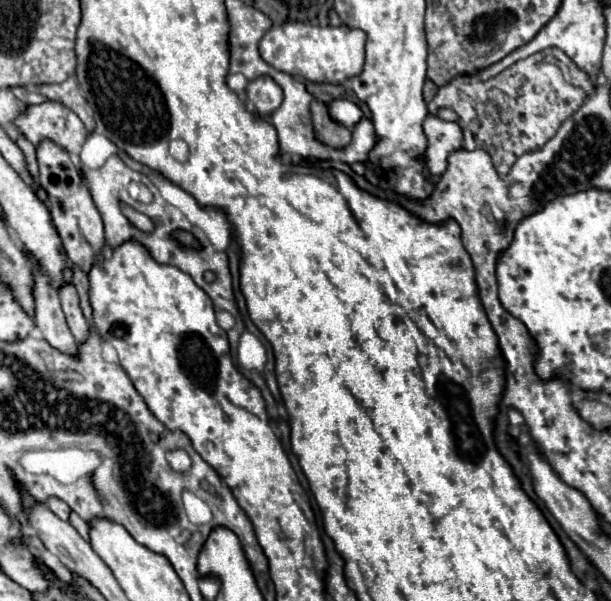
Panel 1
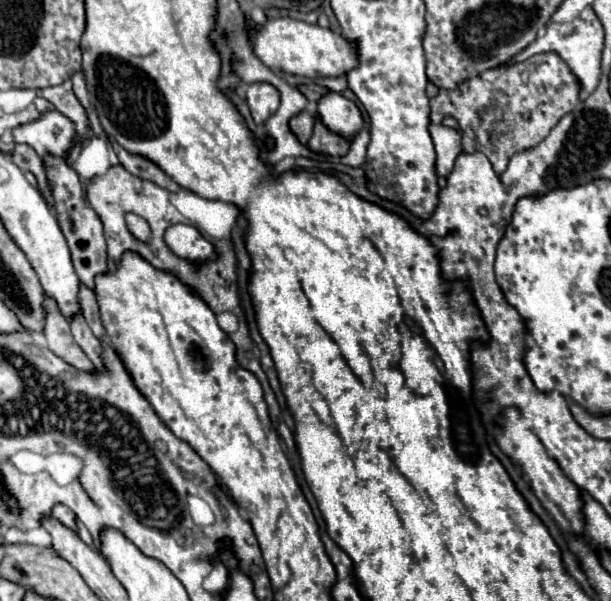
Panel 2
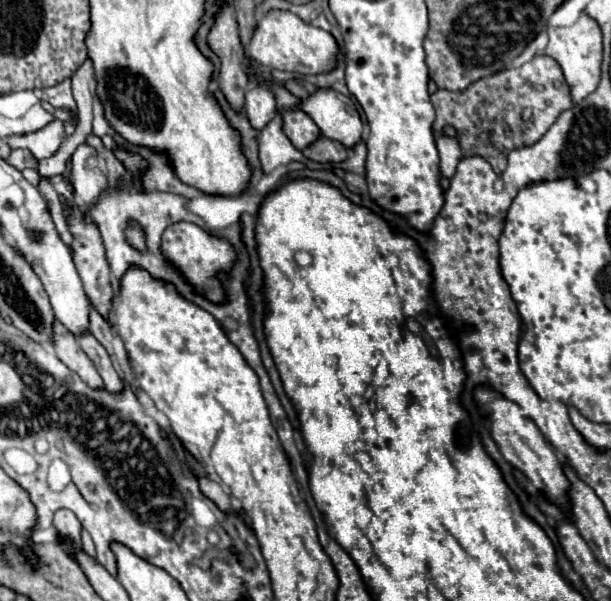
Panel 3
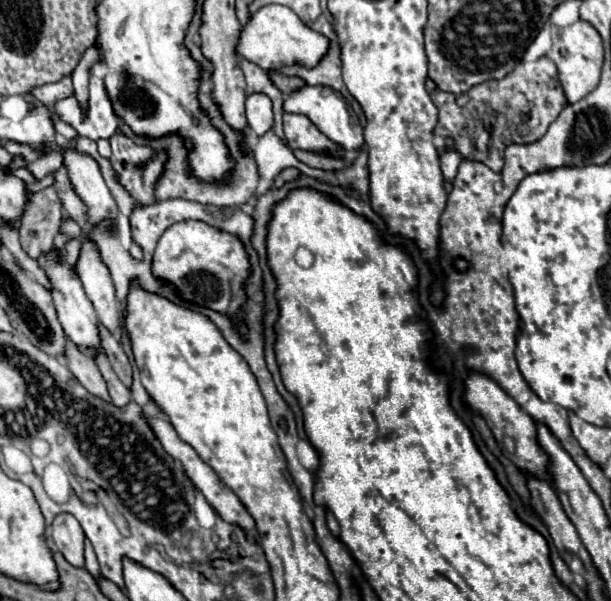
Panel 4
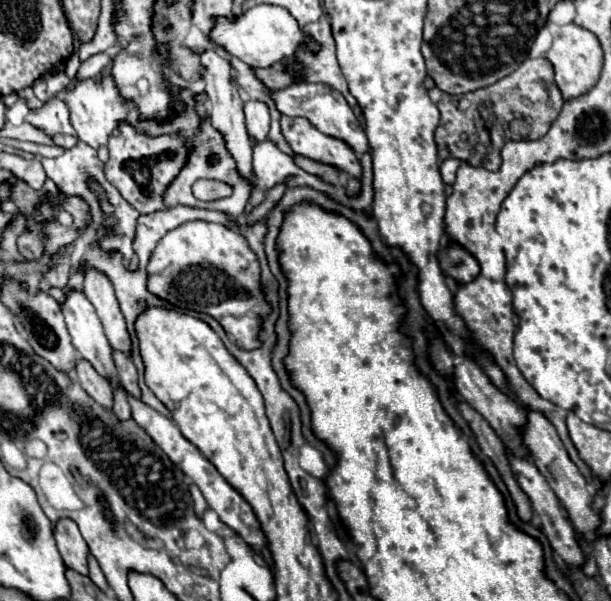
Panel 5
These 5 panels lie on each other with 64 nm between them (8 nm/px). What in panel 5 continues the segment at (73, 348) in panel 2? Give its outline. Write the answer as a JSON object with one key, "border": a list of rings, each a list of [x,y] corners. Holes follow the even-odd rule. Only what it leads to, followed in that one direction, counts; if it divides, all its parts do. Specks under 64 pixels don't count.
{"border":[[[80,360],[80,364],[76,366],[76,374],[78,374],[80,386],[88,392],[88,396],[90,396],[94,402],[98,402],[102,408],[112,410],[112,406],[114,406],[114,396],[112,396],[110,384],[108,384],[86,360]]]}

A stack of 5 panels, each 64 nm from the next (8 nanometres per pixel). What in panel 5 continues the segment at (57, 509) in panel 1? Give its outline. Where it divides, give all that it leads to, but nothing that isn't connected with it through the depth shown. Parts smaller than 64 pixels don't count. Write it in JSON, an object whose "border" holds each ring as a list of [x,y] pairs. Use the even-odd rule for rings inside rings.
{"border":[[[68,518],[60,520],[54,528],[54,538],[66,566],[76,570],[78,574],[88,576],[88,546],[80,536],[76,522]]]}

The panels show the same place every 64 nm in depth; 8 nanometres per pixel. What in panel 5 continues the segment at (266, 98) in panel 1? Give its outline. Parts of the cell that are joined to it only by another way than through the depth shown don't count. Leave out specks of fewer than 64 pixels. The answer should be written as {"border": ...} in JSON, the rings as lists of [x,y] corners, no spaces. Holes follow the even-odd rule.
{"border":[[[246,102],[244,104],[244,114],[246,114],[246,130],[248,136],[252,136],[256,142],[266,140],[268,130],[270,130],[270,114],[268,106],[262,102]]]}

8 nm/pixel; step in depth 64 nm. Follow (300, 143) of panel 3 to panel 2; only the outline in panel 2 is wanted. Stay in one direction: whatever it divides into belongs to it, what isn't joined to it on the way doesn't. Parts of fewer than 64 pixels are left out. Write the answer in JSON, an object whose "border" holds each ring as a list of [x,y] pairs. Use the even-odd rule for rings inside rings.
{"border":[[[300,112],[290,118],[290,130],[302,144],[308,144],[312,136],[312,128],[314,128],[314,118],[308,112]]]}

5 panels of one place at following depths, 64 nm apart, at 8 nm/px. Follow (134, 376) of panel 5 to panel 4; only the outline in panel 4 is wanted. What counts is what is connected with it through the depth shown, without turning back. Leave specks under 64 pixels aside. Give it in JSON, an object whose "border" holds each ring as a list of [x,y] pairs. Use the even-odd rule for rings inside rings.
{"border":[[[100,326],[100,336],[102,336],[102,344],[106,348],[106,356],[112,364],[112,370],[118,374],[118,378],[122,380],[122,384],[126,388],[132,388],[132,364],[130,364],[128,356],[124,354],[120,342],[116,338],[112,338],[104,326]]]}

